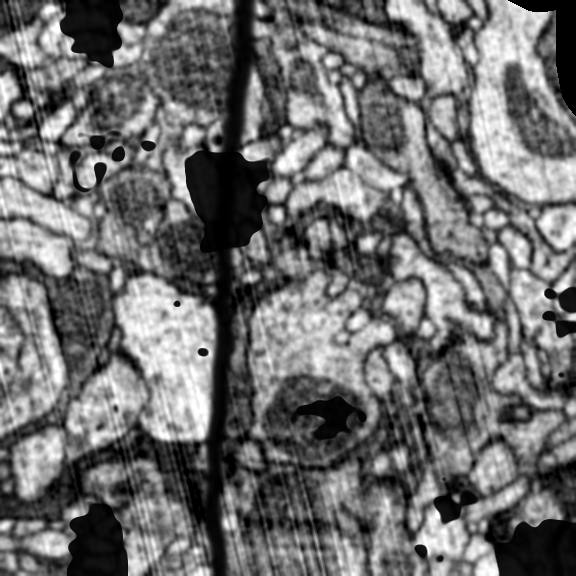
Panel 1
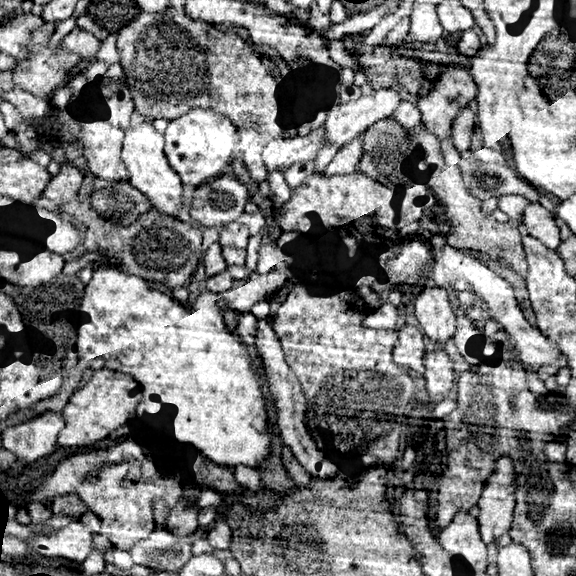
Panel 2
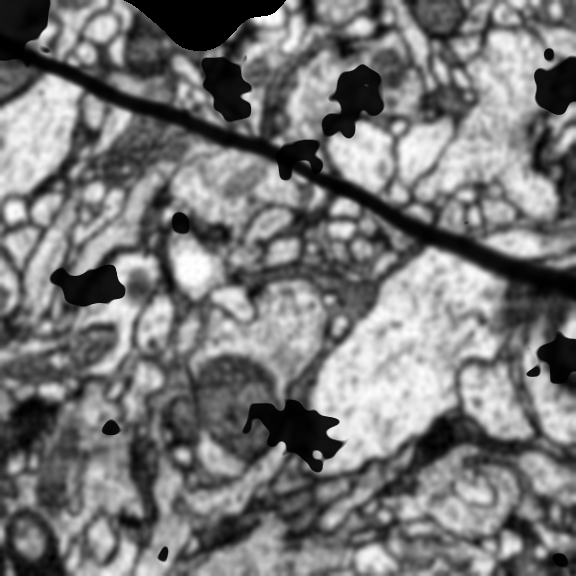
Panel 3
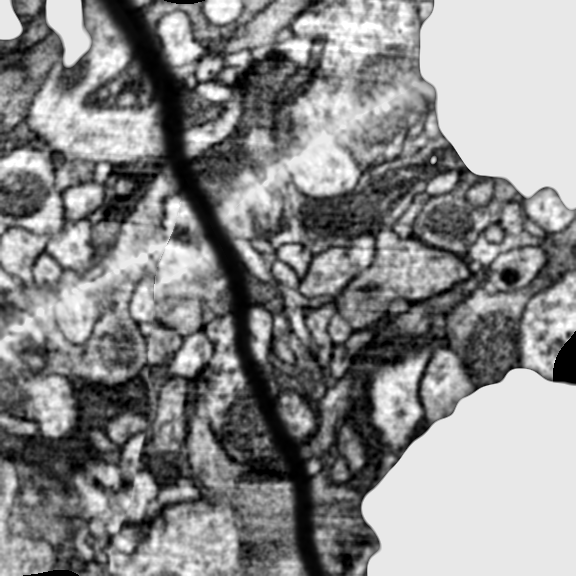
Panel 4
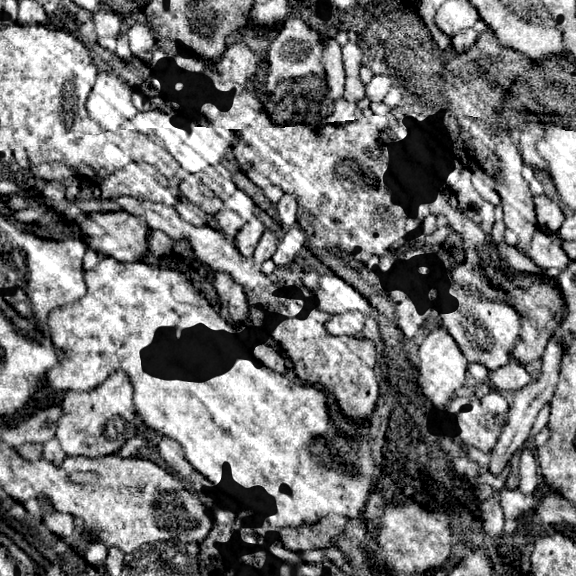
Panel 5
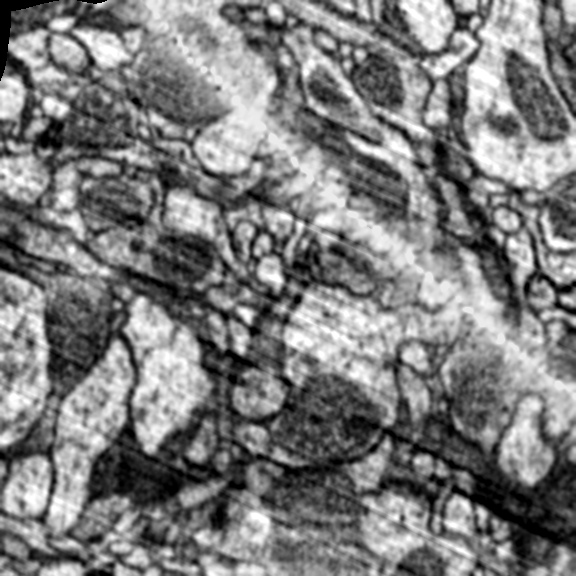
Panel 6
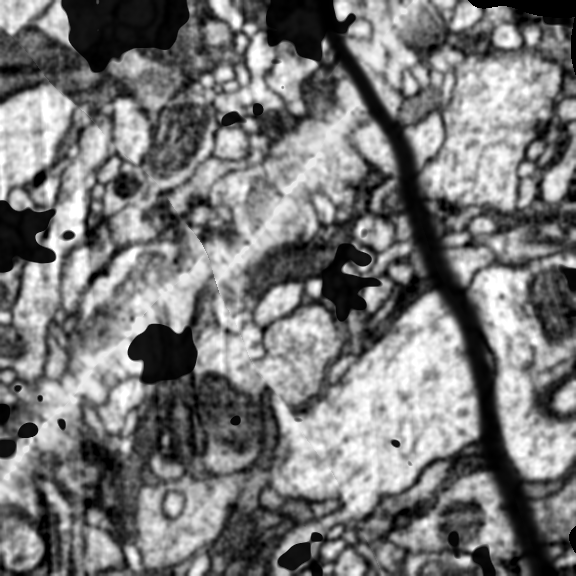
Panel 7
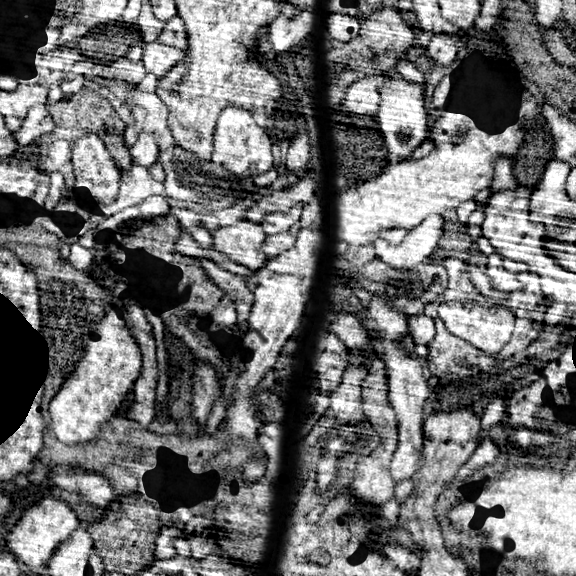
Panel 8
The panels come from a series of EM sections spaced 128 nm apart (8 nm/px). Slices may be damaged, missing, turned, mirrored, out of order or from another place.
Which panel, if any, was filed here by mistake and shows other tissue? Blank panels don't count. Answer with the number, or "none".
none

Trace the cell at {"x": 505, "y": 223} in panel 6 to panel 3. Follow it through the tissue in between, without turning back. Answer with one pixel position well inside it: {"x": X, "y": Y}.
{"x": 93, "y": 192}

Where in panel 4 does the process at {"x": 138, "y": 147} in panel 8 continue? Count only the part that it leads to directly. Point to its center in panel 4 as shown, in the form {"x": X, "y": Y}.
{"x": 441, "y": 184}

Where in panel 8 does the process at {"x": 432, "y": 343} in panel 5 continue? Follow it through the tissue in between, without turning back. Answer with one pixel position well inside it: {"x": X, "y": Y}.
{"x": 421, "y": 242}

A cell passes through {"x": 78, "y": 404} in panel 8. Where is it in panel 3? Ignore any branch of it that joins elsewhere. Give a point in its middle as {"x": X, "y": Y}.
{"x": 487, "y": 396}

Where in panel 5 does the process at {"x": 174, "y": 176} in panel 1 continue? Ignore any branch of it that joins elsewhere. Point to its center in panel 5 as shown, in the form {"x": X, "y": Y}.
{"x": 110, "y": 105}

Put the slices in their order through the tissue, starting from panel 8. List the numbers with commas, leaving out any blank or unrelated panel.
8, 4, 6, 1, 2, 3, 7, 5

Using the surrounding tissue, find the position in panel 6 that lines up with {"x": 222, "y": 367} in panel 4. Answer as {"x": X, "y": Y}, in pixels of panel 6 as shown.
{"x": 371, "y": 357}

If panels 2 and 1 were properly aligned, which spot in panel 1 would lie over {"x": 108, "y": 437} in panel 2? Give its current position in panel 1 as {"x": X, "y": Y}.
{"x": 114, "y": 444}

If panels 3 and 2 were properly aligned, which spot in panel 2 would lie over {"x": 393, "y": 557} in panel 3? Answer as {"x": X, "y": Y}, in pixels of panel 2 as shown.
{"x": 199, "y": 563}

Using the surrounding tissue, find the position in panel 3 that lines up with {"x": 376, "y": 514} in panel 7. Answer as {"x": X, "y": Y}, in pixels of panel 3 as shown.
{"x": 367, "y": 481}

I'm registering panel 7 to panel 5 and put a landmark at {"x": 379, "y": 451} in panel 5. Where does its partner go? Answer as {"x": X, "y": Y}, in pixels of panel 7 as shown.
{"x": 208, "y": 443}

